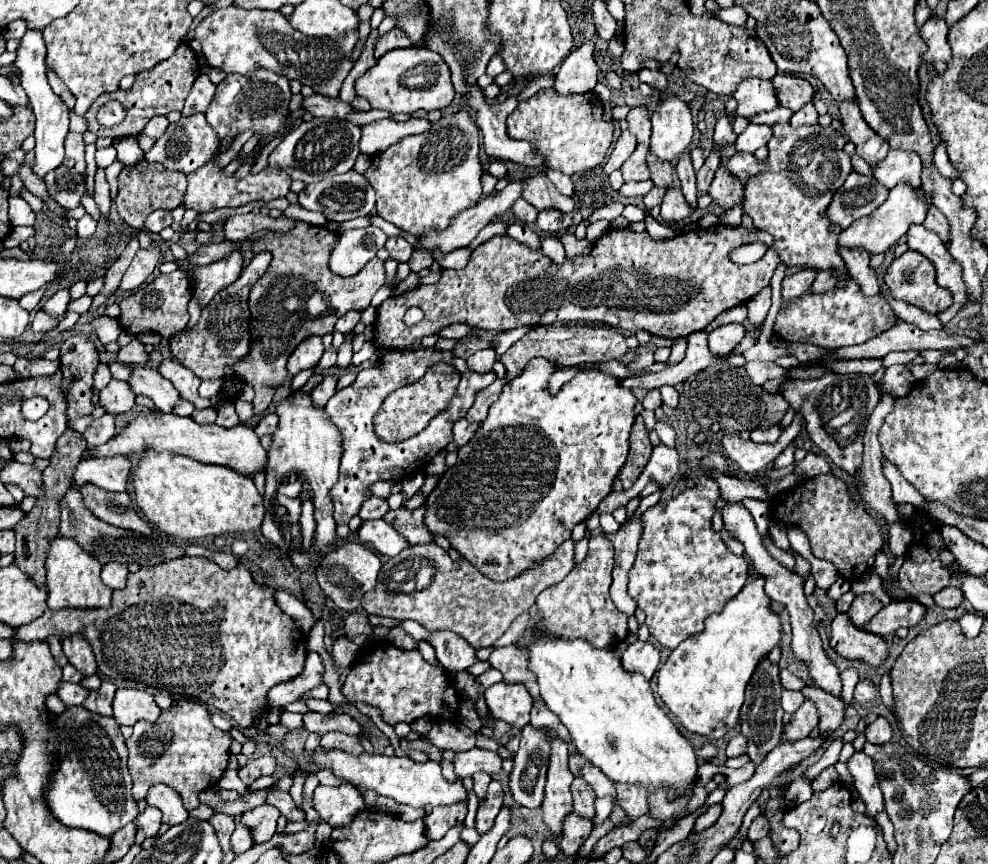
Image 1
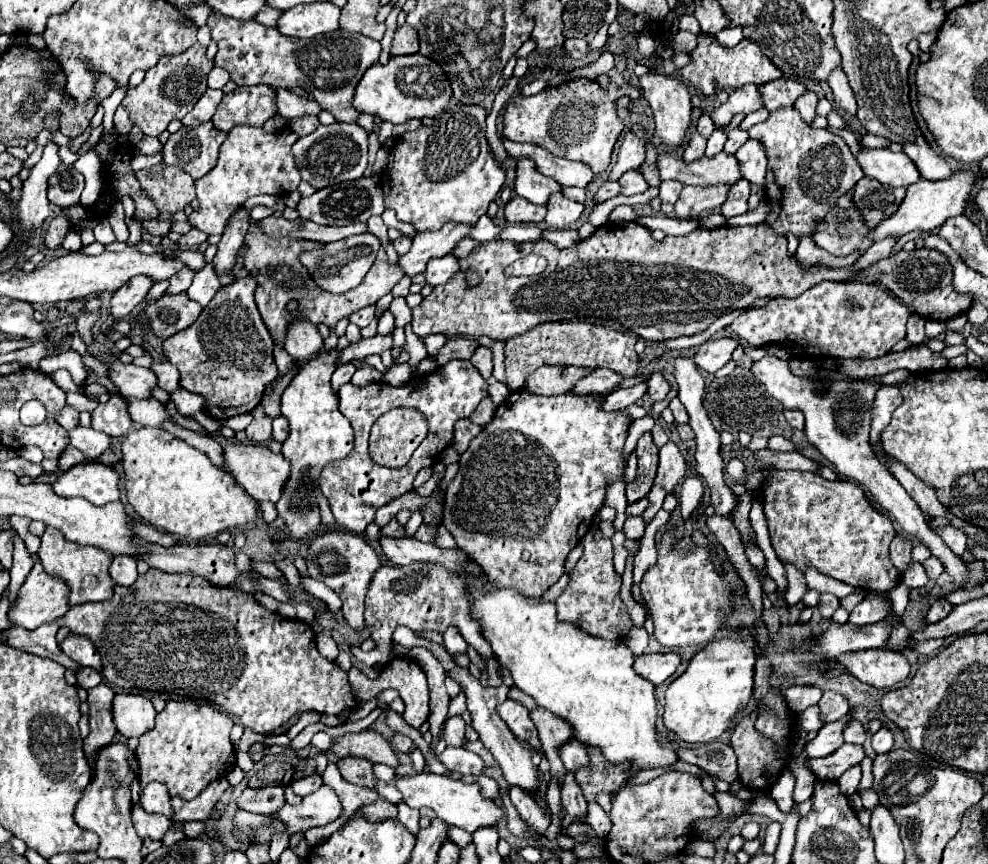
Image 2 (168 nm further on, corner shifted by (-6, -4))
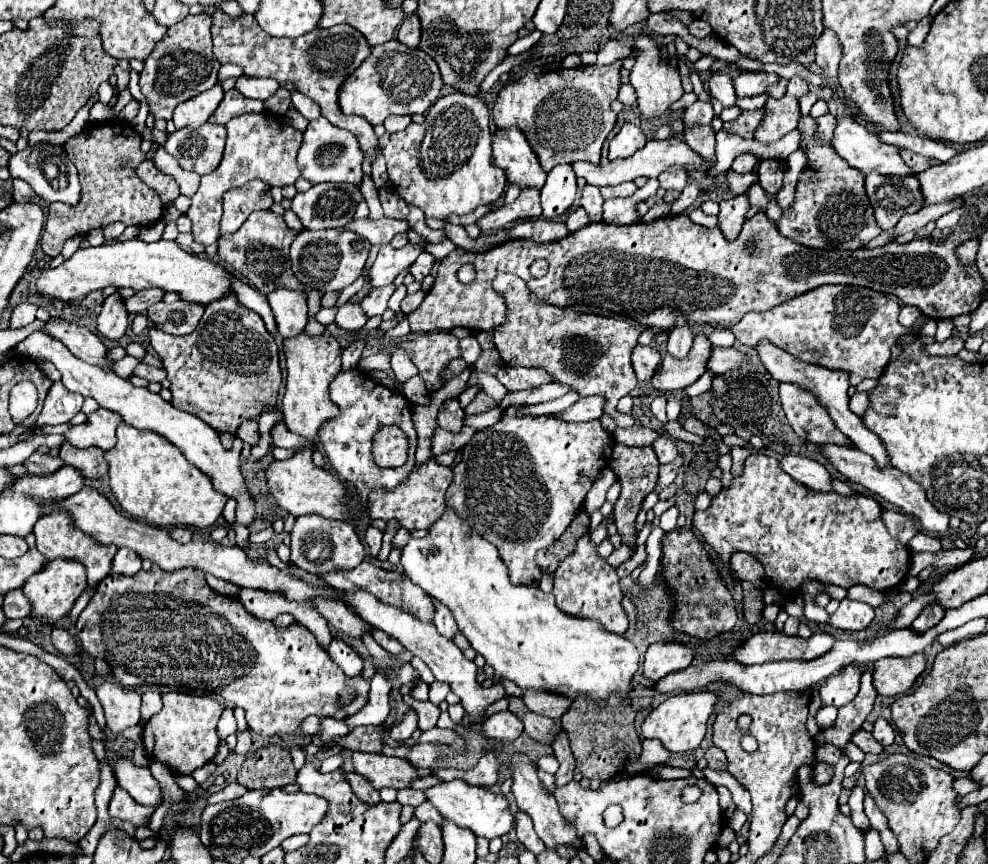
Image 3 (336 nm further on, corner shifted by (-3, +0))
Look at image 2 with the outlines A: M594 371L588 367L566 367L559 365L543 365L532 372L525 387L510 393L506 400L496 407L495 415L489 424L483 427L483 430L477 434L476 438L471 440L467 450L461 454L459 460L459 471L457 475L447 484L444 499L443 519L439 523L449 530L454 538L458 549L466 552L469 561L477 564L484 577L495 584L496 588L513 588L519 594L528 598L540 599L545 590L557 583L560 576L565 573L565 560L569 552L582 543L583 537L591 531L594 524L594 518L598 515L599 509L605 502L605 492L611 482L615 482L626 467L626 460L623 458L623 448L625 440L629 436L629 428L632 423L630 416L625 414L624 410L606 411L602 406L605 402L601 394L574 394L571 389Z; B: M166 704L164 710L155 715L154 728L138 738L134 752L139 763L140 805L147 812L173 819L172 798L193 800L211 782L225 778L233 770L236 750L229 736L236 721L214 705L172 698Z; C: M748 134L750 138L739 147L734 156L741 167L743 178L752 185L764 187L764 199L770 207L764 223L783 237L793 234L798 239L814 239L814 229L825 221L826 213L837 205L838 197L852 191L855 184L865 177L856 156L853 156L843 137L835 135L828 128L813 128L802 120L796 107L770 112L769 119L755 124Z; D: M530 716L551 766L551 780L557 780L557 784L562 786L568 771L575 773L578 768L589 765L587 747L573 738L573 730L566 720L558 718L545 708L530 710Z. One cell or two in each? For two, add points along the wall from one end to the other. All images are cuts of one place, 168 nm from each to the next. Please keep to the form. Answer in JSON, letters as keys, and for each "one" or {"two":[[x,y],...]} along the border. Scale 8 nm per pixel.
{"A":{"two":[[525,387],[532,393],[570,393]]},"B":{"two":[[141,794],[141,791],[150,782],[161,781],[172,797]]},"C":{"two":[[750,138],[756,139],[765,150],[767,163],[763,179],[764,186]]},"D":{"two":[[573,738],[568,739],[560,747],[559,752],[561,762],[568,770]]}}

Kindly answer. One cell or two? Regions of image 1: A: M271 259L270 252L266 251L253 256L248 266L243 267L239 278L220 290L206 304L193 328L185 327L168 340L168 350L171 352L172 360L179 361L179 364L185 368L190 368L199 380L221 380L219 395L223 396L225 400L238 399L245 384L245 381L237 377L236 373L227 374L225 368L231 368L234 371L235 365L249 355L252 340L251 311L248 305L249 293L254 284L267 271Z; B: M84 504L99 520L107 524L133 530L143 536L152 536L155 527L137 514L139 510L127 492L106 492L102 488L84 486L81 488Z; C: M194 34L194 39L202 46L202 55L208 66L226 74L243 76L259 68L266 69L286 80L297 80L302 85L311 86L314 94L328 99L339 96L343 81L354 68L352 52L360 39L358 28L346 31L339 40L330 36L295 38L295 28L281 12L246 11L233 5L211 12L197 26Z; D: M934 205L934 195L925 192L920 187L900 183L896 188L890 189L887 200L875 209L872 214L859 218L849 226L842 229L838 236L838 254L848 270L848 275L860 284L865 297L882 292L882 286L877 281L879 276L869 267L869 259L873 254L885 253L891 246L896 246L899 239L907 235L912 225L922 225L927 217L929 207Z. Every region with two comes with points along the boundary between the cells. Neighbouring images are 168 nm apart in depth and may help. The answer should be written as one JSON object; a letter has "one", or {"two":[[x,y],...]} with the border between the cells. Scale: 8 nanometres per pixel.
{"A":"one","B":"one","C":"one","D":{"two":[[838,245],[862,247],[871,254]]}}

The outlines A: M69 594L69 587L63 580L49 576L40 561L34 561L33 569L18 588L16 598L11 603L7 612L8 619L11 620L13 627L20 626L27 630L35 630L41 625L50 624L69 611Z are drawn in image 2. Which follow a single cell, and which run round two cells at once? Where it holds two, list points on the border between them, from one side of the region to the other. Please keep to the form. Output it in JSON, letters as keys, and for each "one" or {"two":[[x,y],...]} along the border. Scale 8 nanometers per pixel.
{"A":"one"}

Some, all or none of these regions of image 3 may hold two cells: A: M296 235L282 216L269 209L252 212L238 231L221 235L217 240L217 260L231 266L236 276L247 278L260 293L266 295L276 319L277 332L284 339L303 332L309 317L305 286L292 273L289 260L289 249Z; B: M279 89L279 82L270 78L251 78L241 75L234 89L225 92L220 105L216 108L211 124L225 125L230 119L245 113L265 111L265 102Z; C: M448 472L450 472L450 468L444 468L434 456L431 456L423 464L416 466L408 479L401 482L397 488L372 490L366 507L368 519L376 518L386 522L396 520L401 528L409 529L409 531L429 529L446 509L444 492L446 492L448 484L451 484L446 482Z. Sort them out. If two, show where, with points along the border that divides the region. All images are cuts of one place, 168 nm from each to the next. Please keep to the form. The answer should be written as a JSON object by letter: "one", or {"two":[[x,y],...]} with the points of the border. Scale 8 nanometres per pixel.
{"A":{"two":[[303,292],[301,290],[278,287],[266,295]]},"B":{"two":[[234,89],[246,97],[263,101]]},"C":"one"}

